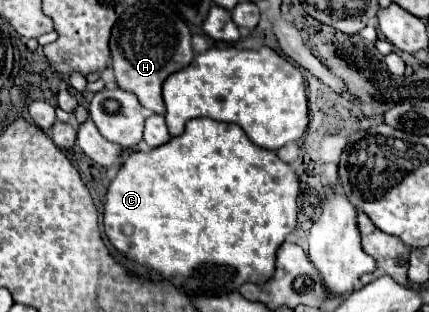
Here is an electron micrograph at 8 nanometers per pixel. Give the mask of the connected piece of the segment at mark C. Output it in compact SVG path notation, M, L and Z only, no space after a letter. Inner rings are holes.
M194 118L186 122L186 128L178 138L170 138L166 144L152 148L150 152L132 152L128 156L128 160L122 164L116 178L108 186L106 206L104 206L104 230L106 230L108 240L114 244L118 252L126 252L128 258L136 260L138 264L144 264L152 272L158 272L162 280L176 286L178 290L186 294L224 294L224 292L238 290L244 282L262 284L272 276L274 262L276 262L276 250L296 226L298 192L300 192L300 182L294 170L288 164L280 162L276 152L260 148L254 142L250 142L244 130L238 128L236 124L226 124L226 122L218 122L212 118Z

